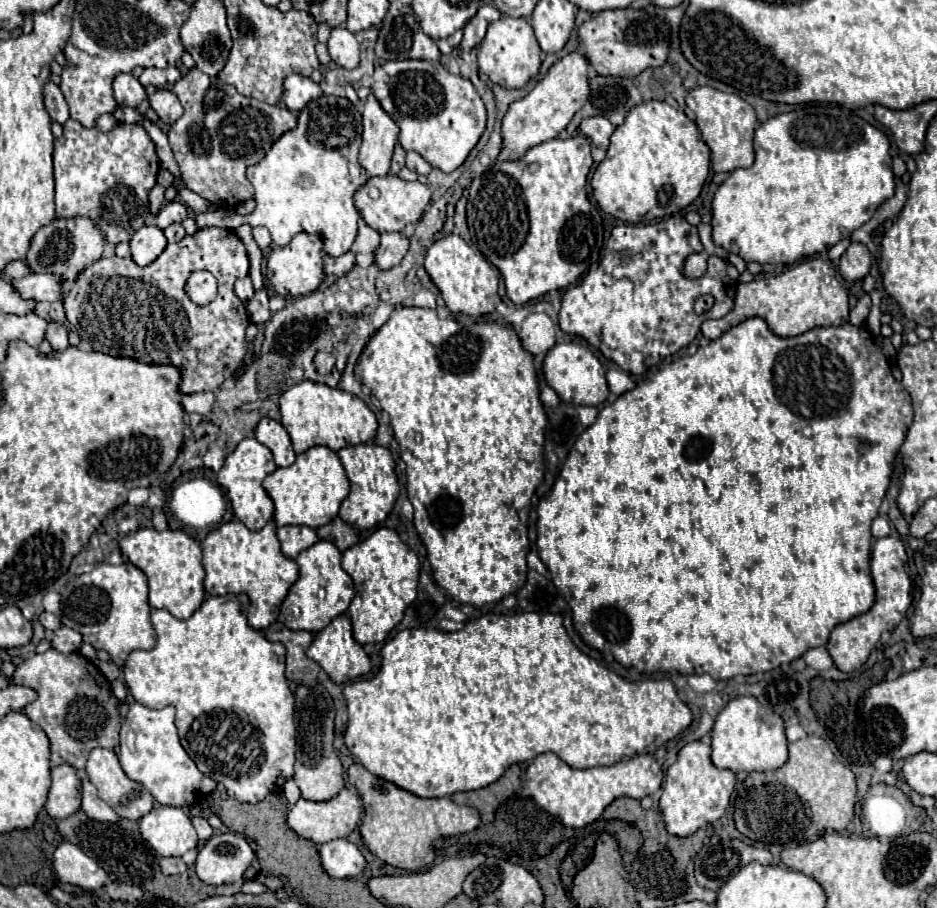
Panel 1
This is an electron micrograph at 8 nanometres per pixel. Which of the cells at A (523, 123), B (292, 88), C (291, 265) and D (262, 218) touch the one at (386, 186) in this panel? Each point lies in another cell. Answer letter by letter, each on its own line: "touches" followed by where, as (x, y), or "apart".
A: apart
B: apart
C: apart
D: touches (354, 198)

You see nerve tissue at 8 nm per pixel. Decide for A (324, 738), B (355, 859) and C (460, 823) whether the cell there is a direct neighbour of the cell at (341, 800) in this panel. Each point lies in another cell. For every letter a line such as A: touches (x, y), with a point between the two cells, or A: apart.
A: touches (326, 799)
B: touches (332, 839)
C: touches (360, 802)

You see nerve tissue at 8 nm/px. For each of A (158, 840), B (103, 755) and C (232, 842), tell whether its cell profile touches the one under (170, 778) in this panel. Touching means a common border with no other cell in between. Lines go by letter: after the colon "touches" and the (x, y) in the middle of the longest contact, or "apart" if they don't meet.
A: touches (171, 805)
B: touches (133, 780)
C: apart

